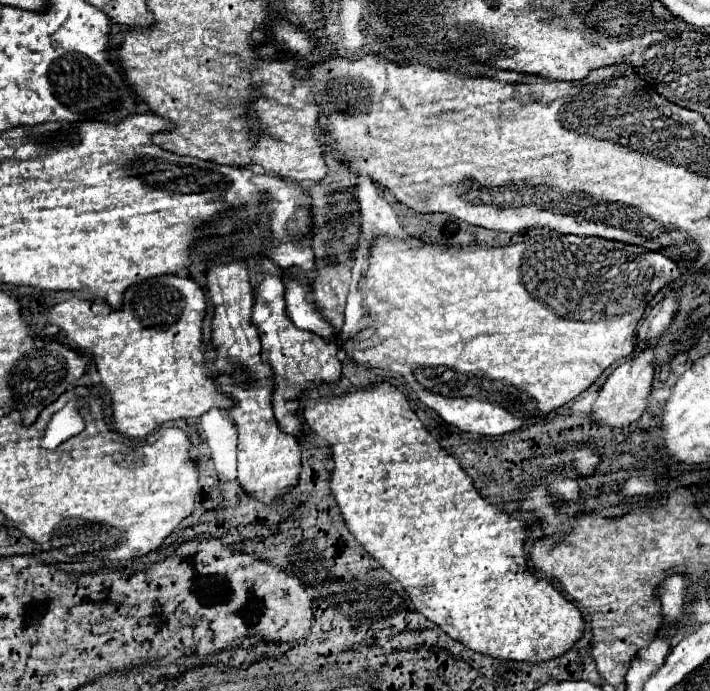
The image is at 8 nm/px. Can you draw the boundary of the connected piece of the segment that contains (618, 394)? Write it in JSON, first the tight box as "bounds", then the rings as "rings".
{"bounds":[590,348,654,428],"rings":[[[654,348],[642,350],[640,354],[632,356],[628,362],[620,364],[606,380],[606,384],[602,386],[592,412],[590,412],[590,420],[602,426],[612,426],[612,428],[624,428],[630,426],[632,422],[636,422],[642,412],[648,406],[648,394],[652,390],[652,378],[654,378],[654,368],[652,368],[652,360],[654,360]]]}

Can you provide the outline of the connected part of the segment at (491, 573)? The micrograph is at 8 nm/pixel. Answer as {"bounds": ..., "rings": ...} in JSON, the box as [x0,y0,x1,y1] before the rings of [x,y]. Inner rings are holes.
{"bounds":[304,382,584,664],"rings":[[[382,382],[342,398],[306,402],[304,418],[320,438],[332,444],[334,470],[330,488],[348,530],[402,584],[418,612],[440,626],[452,640],[498,660],[538,664],[566,654],[584,636],[582,612],[550,580],[534,576],[528,568],[524,542],[528,540],[530,524],[510,518],[478,494],[474,480],[430,436],[396,386]]]}

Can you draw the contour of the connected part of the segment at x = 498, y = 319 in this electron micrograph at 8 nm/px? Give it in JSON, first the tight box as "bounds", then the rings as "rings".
{"bounds":[356,234,680,436],"rings":[[[548,234],[534,236],[520,244],[510,246],[440,246],[430,240],[396,240],[388,236],[374,236],[370,246],[368,270],[362,276],[360,292],[364,300],[364,310],[372,316],[372,336],[358,338],[356,350],[360,348],[366,354],[366,362],[374,368],[390,368],[406,378],[418,398],[432,410],[436,410],[448,424],[460,428],[462,432],[500,436],[518,430],[524,424],[538,422],[552,410],[568,404],[586,388],[590,388],[598,376],[616,360],[626,358],[634,352],[636,346],[636,328],[638,320],[642,320],[648,308],[648,296],[654,298],[662,288],[672,286],[680,280],[678,266],[668,260],[662,252],[646,252],[640,246],[586,238],[586,236],[570,236],[570,234]]]}

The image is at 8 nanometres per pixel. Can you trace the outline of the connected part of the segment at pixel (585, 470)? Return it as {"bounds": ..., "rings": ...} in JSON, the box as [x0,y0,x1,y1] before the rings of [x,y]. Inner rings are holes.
{"bounds":[574,446,600,478],"rings":[[[586,446],[586,448],[580,448],[574,452],[574,468],[582,478],[592,476],[596,472],[598,464],[600,464],[600,452],[596,448]]]}

